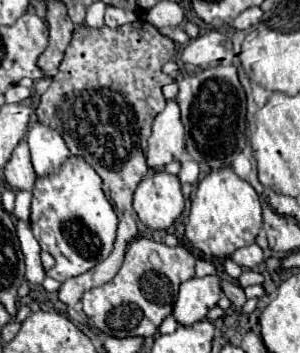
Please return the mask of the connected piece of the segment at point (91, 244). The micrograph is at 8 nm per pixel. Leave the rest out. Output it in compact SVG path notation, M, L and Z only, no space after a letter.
M69 156L59 174L39 178L33 186L31 230L39 246L55 258L55 266L47 270L49 278L63 282L105 260L113 250L117 224L117 214L101 190L99 174L79 156Z

